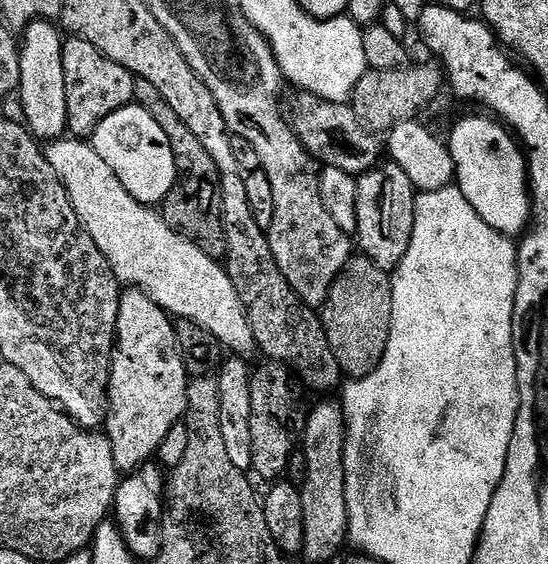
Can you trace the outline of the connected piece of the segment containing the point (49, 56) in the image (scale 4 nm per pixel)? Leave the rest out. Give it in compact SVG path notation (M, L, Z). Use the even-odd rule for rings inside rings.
M52 20L33 21L19 37L21 51L21 113L29 132L38 139L61 139L66 136L67 83L63 83L63 33ZM62 35L62 37L61 37ZM25 116L25 117L24 117Z

